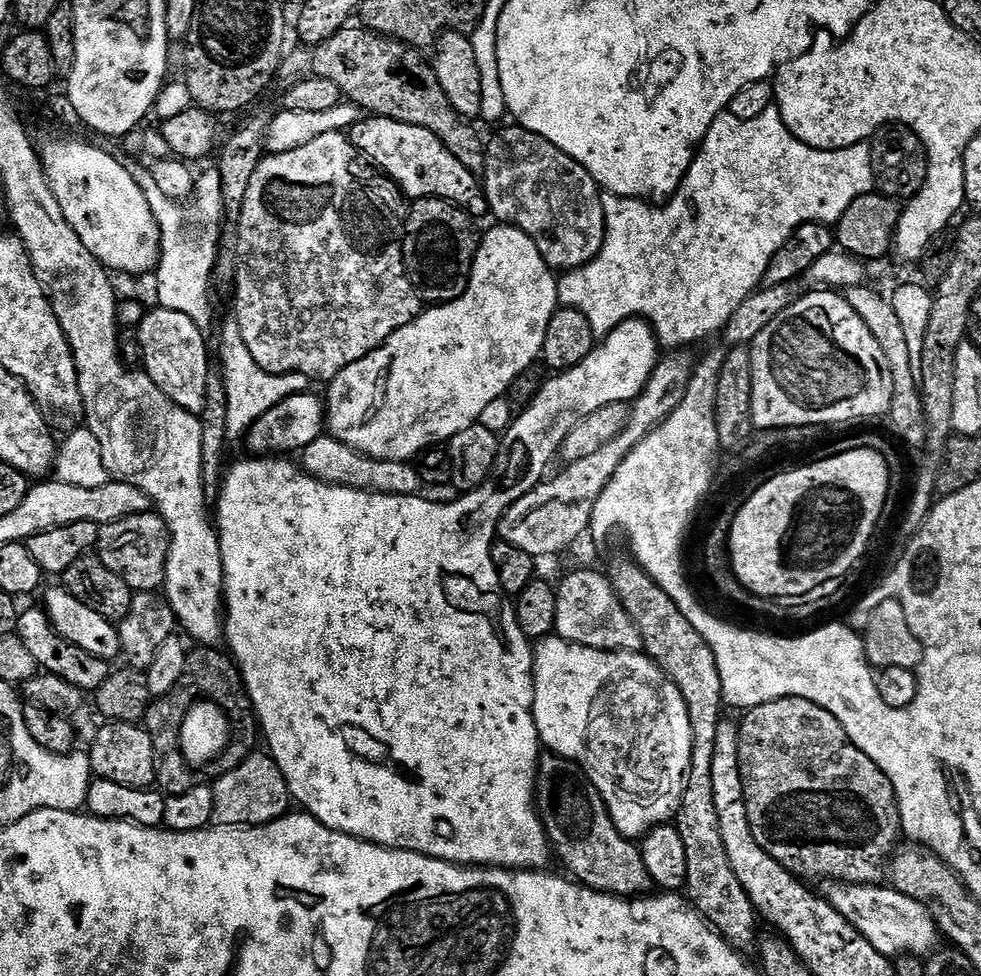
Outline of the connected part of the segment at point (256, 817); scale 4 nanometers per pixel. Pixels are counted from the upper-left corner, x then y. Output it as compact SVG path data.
M253 751L244 759L242 766L238 766L238 770L230 770L230 774L220 776L211 785L214 794L213 825L260 828L289 815L290 797L286 778L282 778L282 770L278 770L272 757L260 752Z

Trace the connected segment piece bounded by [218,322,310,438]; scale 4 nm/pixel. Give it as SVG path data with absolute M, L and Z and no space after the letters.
M228 322L228 325L220 332L220 367L218 368L224 377L226 386L226 398L228 399L226 418L228 419L228 435L232 438L243 437L248 427L258 422L258 418L262 418L262 414L266 414L270 406L278 406L278 402L299 392L307 393L310 387L308 377L297 372L279 376L262 370L262 366L254 362L250 350L246 350L246 342L242 342L242 334L234 322Z

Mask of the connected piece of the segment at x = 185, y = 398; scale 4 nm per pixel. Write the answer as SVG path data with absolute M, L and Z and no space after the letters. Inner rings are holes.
M159 306L145 311L138 335L142 342L143 371L156 383L162 394L169 396L182 410L199 414L206 402L206 378L208 367L208 344L204 341L201 325L195 324L178 310Z

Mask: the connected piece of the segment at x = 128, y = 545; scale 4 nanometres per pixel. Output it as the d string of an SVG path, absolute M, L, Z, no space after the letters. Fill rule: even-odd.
M155 510L139 512L118 522L103 525L98 534L95 555L107 568L114 570L114 574L118 574L118 578L122 578L122 582L126 582L133 593L163 589L170 539L168 524L164 520L167 519Z

